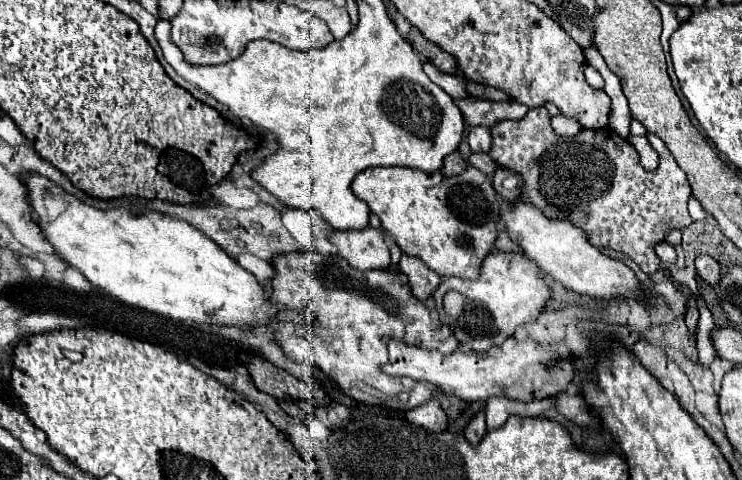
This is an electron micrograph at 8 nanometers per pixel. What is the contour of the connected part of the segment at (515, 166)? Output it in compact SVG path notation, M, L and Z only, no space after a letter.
M544 106L532 108L520 120L502 120L492 128L492 150L490 158L524 178L524 190L520 200L534 204L548 218L566 218L590 238L590 244L596 248L612 248L630 256L646 274L654 274L660 266L660 260L654 252L654 246L664 240L668 230L688 226L692 222L688 214L690 184L684 170L676 164L664 142L656 135L647 133L647 139L659 155L658 168L646 170L640 164L640 156L626 138L616 136L612 128L602 130L580 130L574 138L558 136L550 126L550 114Z

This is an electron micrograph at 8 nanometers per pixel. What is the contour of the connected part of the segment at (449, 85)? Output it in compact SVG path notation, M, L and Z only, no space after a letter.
M424 60L424 72L426 72L426 76L434 82L434 84L438 84L448 96L452 96L454 100L458 100L458 98L468 98L470 94L468 94L468 90L466 90L466 80L464 78L460 78L460 76L454 76L454 74L444 74L444 72L440 72L434 64L430 64L428 60Z

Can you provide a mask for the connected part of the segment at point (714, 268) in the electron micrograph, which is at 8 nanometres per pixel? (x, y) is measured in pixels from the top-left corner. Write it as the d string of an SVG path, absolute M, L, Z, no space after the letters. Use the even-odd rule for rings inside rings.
M700 254L696 258L696 268L698 268L698 276L708 282L710 286L716 286L720 282L720 276L722 276L722 270L720 270L720 264L712 258L712 256L706 256L706 254Z

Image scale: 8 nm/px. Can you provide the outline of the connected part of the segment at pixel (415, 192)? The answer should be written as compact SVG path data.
M376 166L360 172L352 184L358 198L366 200L370 210L382 220L384 230L388 230L404 254L416 256L436 270L440 276L458 278L478 278L484 258L492 252L494 240L498 236L498 220L502 202L496 198L492 178L474 166L468 166L460 176L444 176L442 172L420 172L416 168L404 166Z

